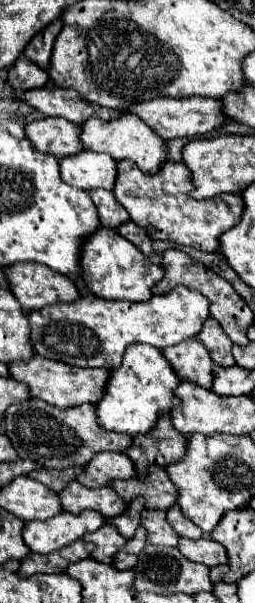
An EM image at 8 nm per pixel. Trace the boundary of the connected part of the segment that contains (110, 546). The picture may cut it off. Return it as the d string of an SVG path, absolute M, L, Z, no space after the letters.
M104 523L98 531L94 531L90 535L84 535L82 539L96 545L96 549L92 553L92 559L96 559L100 563L112 563L114 553L118 553L126 543L126 539L108 523Z

